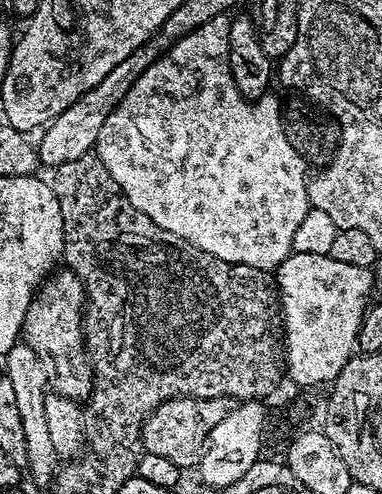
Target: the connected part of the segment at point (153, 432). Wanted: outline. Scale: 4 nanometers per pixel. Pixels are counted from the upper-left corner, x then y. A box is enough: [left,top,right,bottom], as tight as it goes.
[143,396,233,470]

